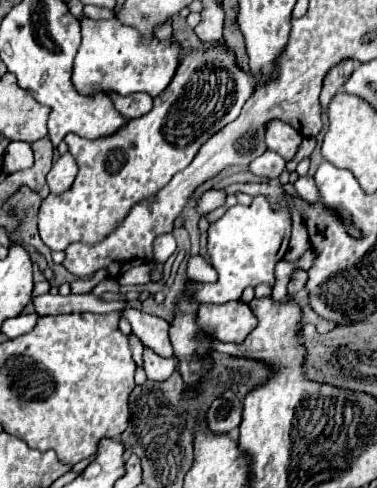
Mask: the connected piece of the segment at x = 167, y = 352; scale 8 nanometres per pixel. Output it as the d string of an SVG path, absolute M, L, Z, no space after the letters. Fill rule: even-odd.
M125 309L125 311L119 311L119 315L131 323L133 333L143 341L143 345L149 345L161 357L175 357L175 351L169 339L169 327L171 327L169 321L147 315L137 309Z

